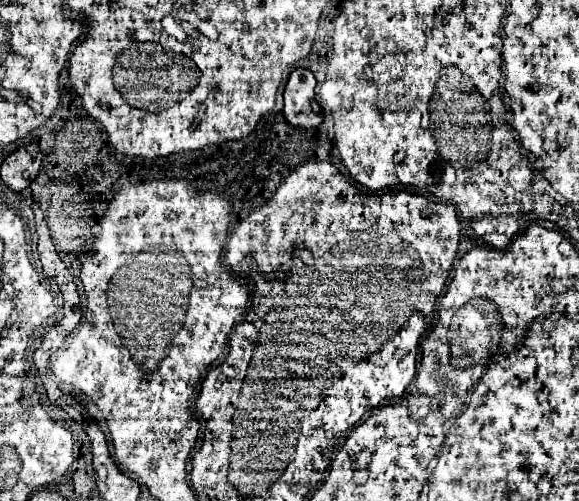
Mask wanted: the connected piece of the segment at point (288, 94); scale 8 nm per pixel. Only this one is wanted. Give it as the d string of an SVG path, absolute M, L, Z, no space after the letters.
M298 68L290 74L284 90L284 116L292 126L316 128L322 122L322 114L316 114L310 106L314 98L316 78L310 70Z

